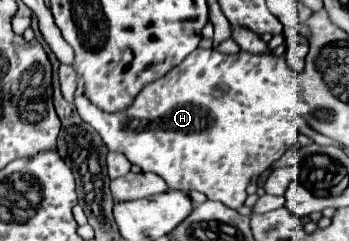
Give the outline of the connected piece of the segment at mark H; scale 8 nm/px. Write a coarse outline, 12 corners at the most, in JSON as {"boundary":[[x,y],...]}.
{"boundary":[[194,49],[118,113],[110,151],[240,209],[300,129],[284,57]]}

